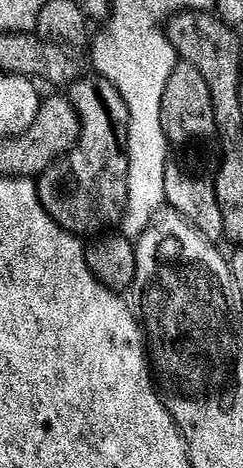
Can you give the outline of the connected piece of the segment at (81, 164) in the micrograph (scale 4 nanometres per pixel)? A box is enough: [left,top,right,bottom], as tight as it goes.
[37,75,130,239]

